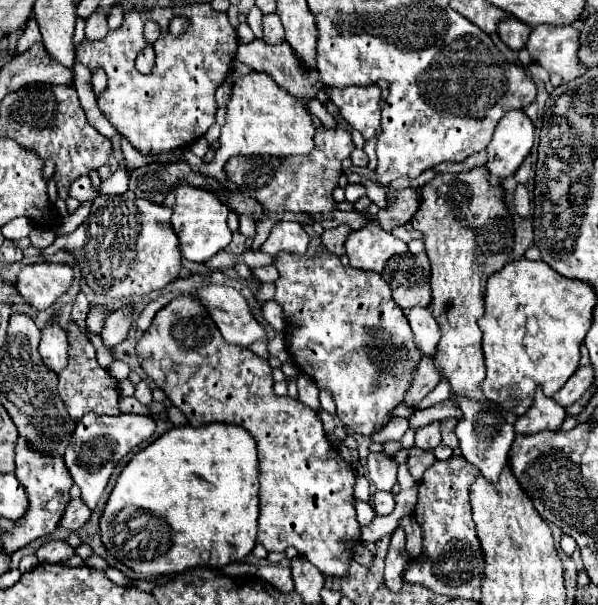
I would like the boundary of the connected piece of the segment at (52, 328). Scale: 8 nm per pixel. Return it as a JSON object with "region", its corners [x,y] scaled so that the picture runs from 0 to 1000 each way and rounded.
{"region":[[[84,527],[77,534],[77,540],[70,544],[67,587],[90,617],[100,617],[110,607],[110,597],[114,597],[114,557],[110,557],[110,547],[90,527]]]}

